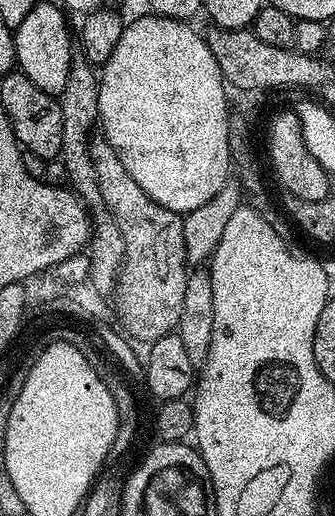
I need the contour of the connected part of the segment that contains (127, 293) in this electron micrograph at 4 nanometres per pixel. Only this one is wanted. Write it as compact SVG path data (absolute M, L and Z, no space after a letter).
M92 138L91 156L101 197L105 197L105 205L109 213L113 213L113 221L124 238L123 267L113 294L113 302L119 310L117 318L132 340L140 339L144 345L150 345L172 334L179 326L181 300L185 297L189 274L183 215L165 209L165 205L157 205L157 201L129 177L125 165L121 165L121 157L117 157L107 139Z

